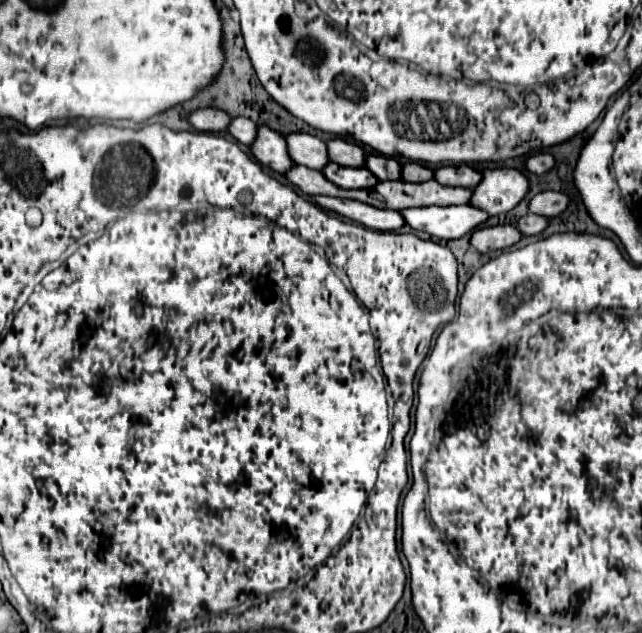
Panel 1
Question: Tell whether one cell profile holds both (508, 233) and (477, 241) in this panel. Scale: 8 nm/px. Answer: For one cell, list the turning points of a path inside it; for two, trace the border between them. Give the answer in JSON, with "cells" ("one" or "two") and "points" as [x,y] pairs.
{"cells":"one","points":[[493,236]]}

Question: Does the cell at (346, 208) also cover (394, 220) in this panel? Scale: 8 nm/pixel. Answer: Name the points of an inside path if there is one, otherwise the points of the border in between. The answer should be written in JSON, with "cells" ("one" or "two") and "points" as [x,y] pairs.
{"cells":"one","points":[[370,213]]}

